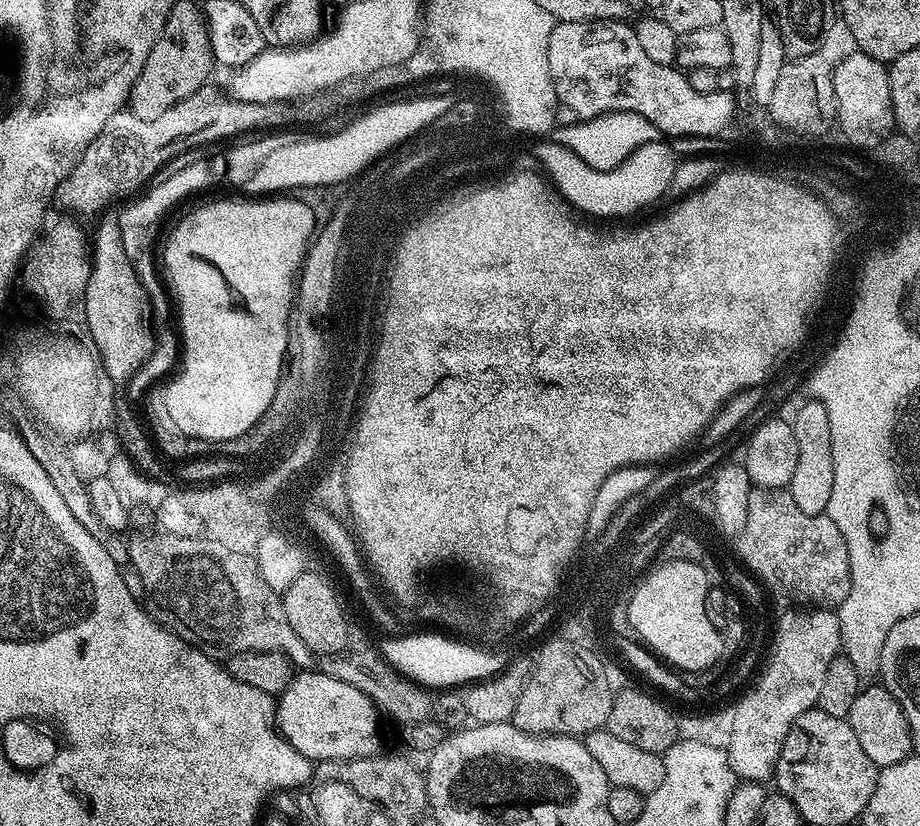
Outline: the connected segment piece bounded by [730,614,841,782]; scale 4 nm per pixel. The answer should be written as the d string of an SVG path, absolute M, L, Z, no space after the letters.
M788 614L782 620L776 650L770 658L772 664L762 682L756 686L756 690L740 704L734 718L730 758L732 766L738 770L743 781L762 782L770 774L773 775L777 760L781 756L782 744L785 742L786 734L789 733L789 726L820 701L824 664L828 662L834 644L841 644L840 631L836 628L834 618L828 614Z

